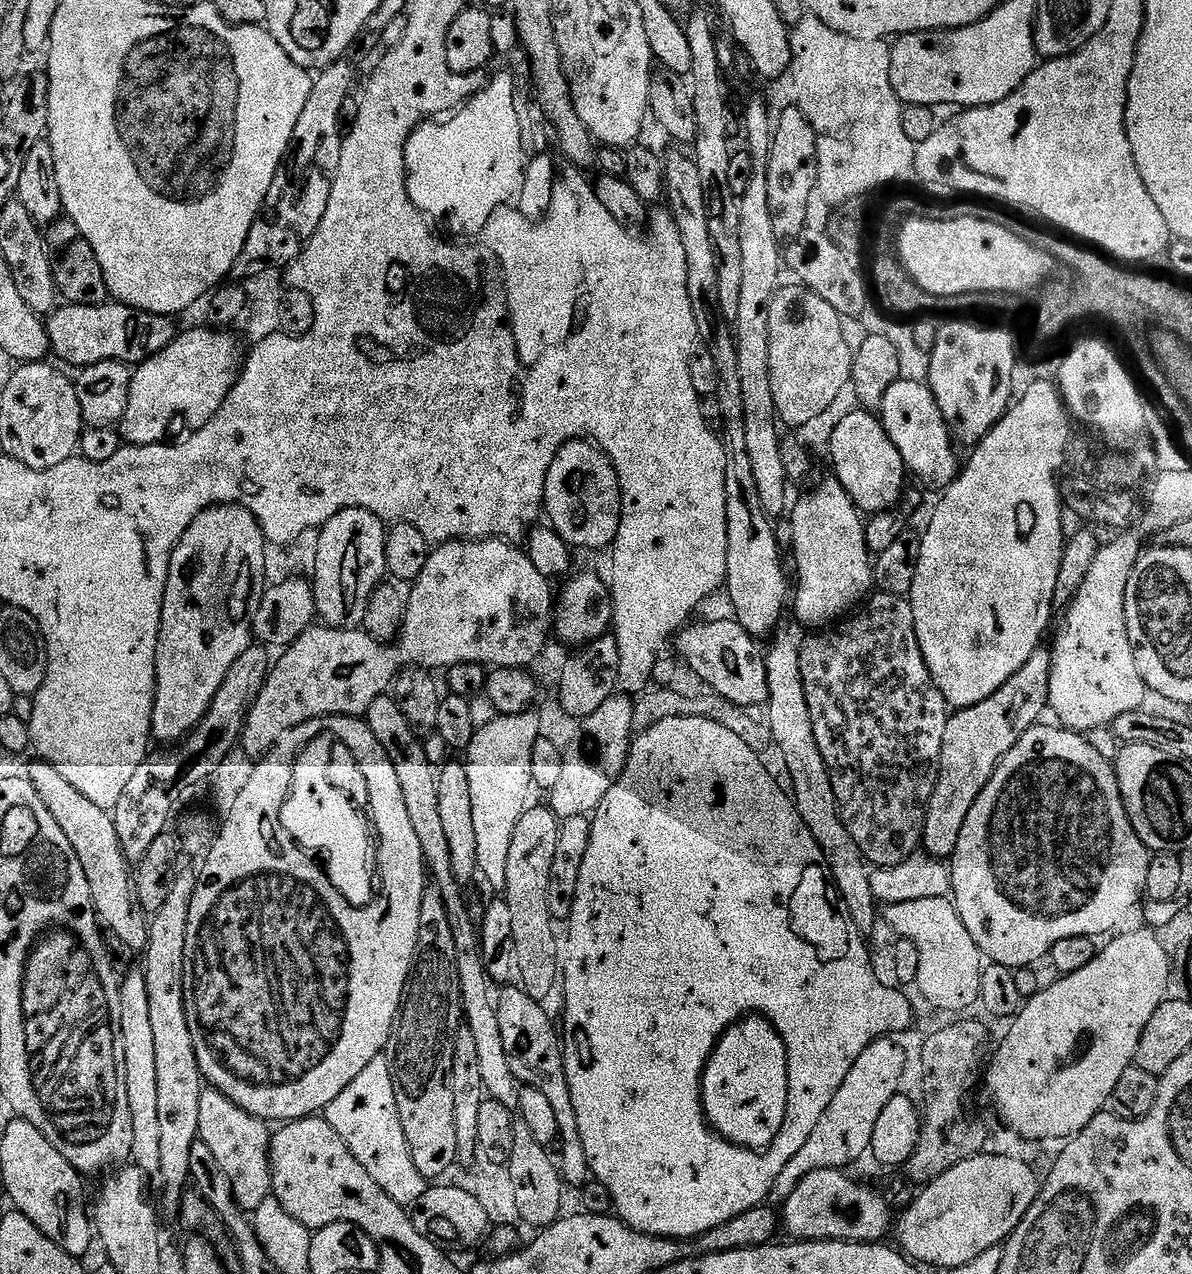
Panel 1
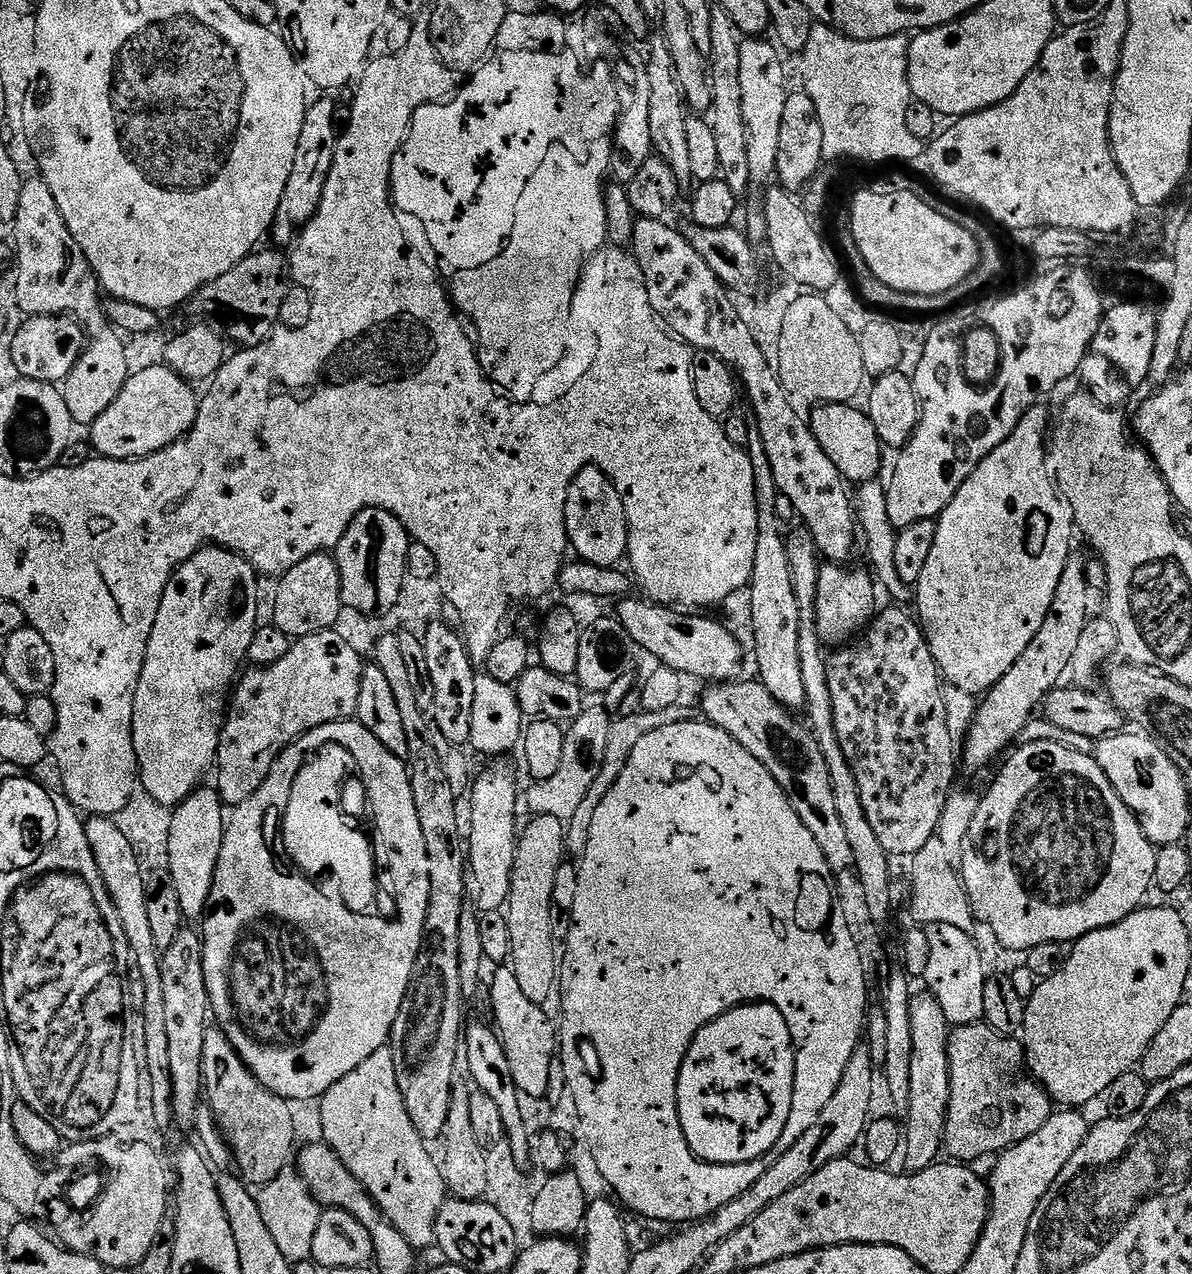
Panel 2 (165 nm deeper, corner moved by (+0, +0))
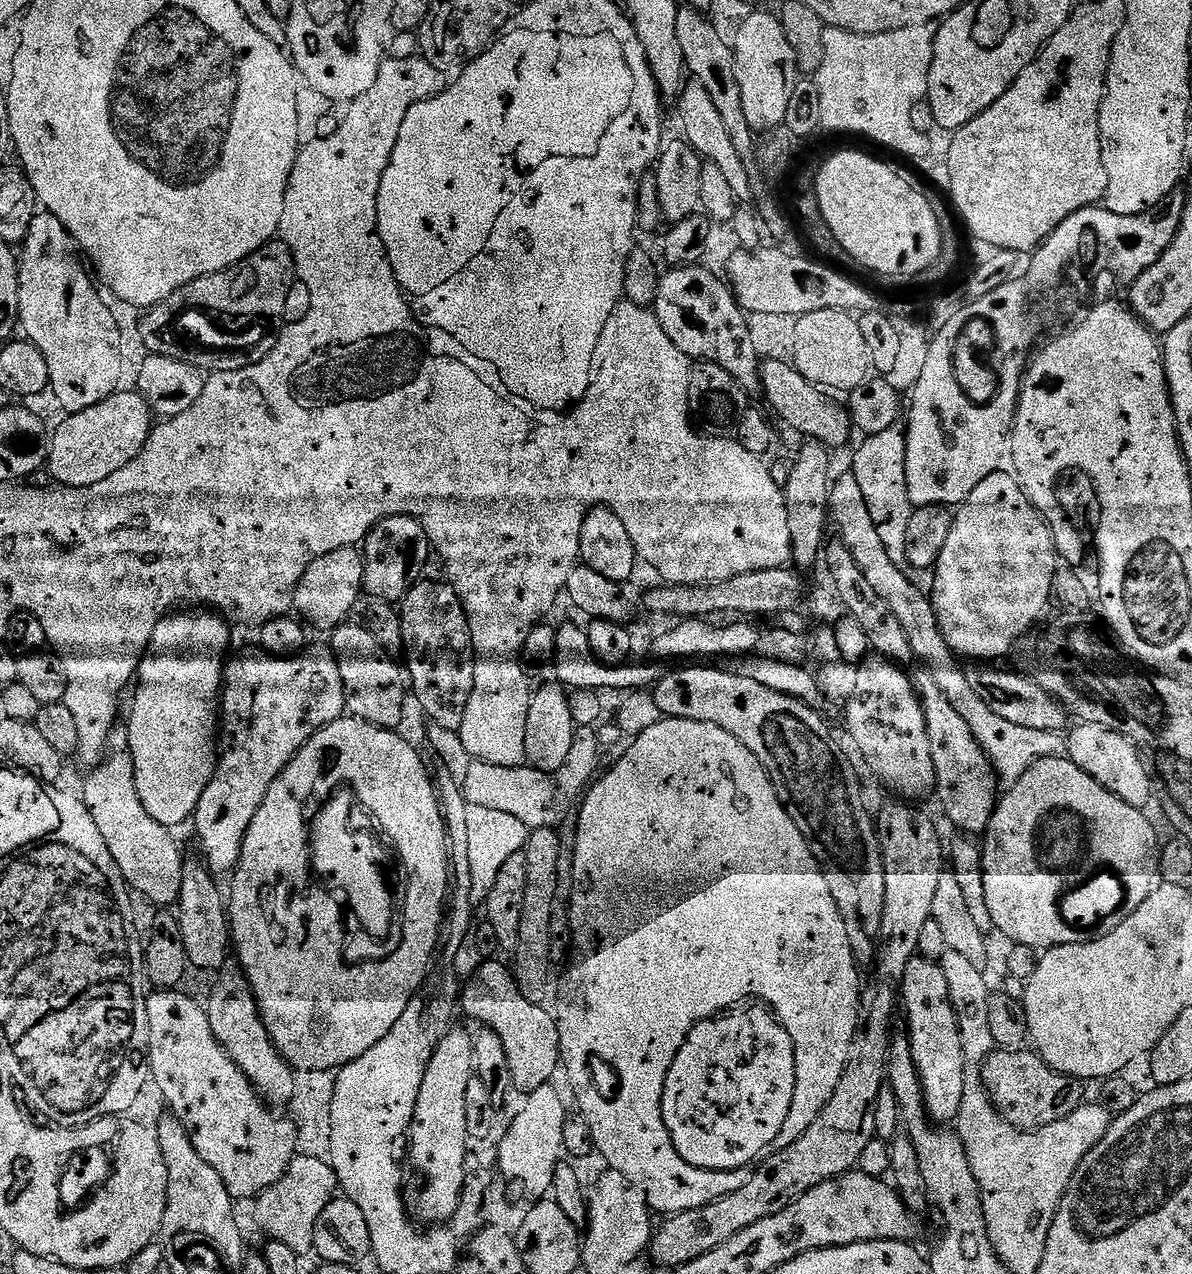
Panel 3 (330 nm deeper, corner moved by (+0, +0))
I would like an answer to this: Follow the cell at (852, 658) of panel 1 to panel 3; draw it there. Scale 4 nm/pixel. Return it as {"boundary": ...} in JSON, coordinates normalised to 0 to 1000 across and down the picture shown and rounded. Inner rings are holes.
{"boundary":[[[728,516],[718,532],[719,538],[710,550],[711,557],[708,559],[708,568],[716,586],[748,623],[755,626],[775,625],[778,622],[779,624],[785,617],[784,597],[780,595],[777,564],[764,530],[749,519]]]}

